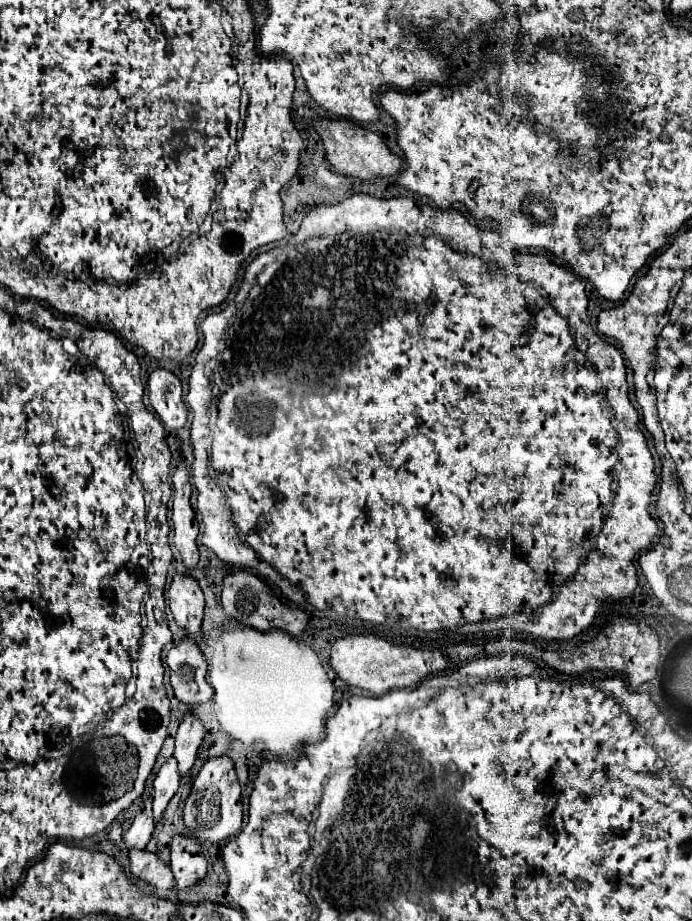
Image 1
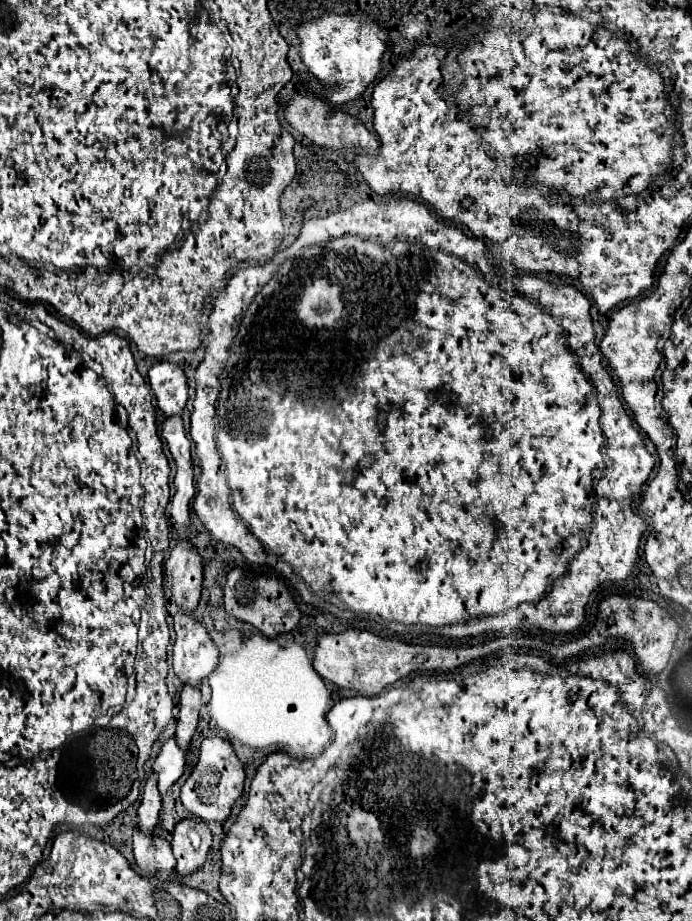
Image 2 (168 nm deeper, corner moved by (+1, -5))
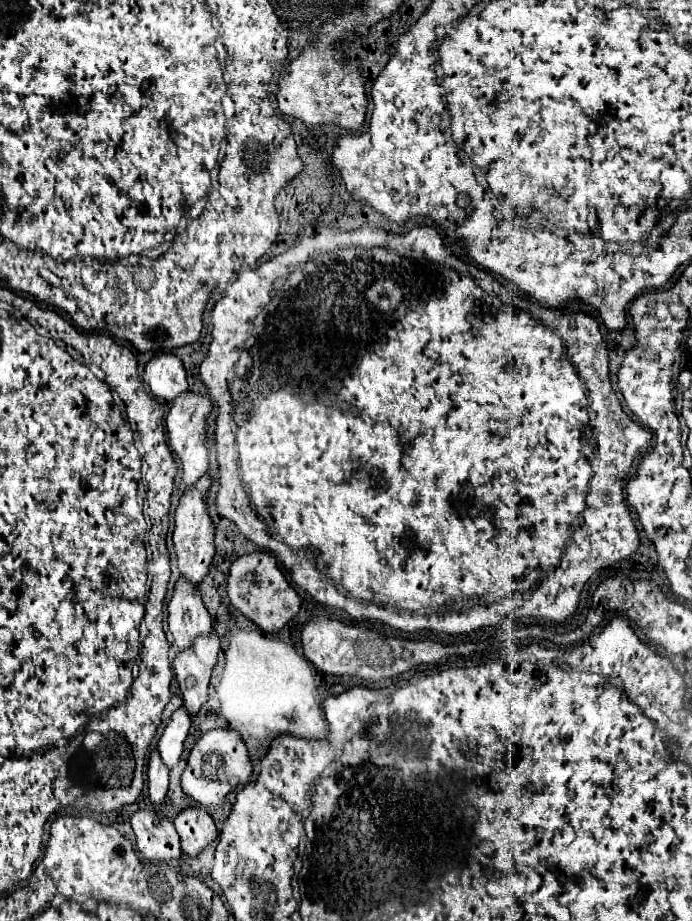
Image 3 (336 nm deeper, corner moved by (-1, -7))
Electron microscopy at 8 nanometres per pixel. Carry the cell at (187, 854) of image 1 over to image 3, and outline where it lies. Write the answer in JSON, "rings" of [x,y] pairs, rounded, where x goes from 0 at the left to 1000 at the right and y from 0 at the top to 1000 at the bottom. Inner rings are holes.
{"rings":[[[295,877],[263,879],[254,886],[251,897],[254,897],[260,914],[263,914],[263,925],[272,932],[283,932],[315,908],[309,890],[303,888],[301,882],[295,882]]]}

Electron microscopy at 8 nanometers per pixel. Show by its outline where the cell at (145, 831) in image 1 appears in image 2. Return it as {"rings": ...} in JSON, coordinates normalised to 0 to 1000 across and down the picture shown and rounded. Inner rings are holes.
{"rings":[[[220,838],[211,847],[208,860],[205,860],[205,871],[199,877],[199,888],[202,888],[202,901],[208,906],[217,906],[220,899],[228,893],[228,884],[234,877],[234,864],[228,860],[228,843]]]}

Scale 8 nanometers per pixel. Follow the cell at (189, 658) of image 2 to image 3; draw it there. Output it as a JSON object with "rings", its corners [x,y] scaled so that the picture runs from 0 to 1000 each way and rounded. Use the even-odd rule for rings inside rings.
{"rings":[[[257,628],[243,656],[243,682],[260,706],[275,704],[286,691],[306,686],[306,671],[289,651],[286,638],[277,638],[263,628]]]}

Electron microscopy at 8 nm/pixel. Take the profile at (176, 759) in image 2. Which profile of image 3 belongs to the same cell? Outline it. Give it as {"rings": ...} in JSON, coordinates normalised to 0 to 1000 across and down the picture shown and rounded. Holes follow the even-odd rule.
{"rings":[[[266,767],[260,771],[254,771],[246,780],[246,784],[240,786],[240,793],[228,806],[228,817],[231,823],[237,825],[240,834],[251,834],[260,827],[260,821],[266,817],[266,803],[272,799],[275,793],[275,777],[269,775]]]}

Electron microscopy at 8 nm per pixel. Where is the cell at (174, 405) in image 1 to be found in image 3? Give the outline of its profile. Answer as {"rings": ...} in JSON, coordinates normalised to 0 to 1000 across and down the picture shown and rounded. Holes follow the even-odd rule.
{"rings":[[[231,384],[220,389],[211,395],[205,410],[214,417],[220,430],[228,434],[249,436],[254,430],[272,426],[269,402],[251,384]]]}

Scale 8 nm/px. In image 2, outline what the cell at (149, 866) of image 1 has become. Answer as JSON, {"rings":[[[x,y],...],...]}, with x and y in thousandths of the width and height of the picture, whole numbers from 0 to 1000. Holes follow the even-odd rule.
{"rings":[[[199,899],[194,903],[194,932],[205,947],[225,949],[231,945],[249,947],[254,940],[254,932],[249,927],[249,919],[243,912],[231,908],[205,906]]]}

